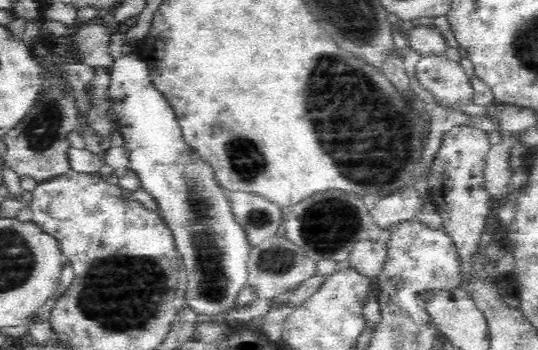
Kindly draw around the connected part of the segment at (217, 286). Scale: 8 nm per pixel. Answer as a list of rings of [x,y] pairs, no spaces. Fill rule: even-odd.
[[[132,51],[114,61],[113,66],[111,67],[110,83],[106,100],[109,101],[111,105],[117,105],[117,107],[121,109],[121,117],[123,117],[123,119],[128,119],[128,124],[114,125],[115,130],[118,131],[118,133],[122,135],[122,139],[124,139],[125,149],[128,150],[128,169],[132,170],[138,176],[142,189],[150,193],[150,195],[152,195],[152,197],[156,200],[156,205],[158,205],[159,208],[159,215],[162,219],[164,219],[168,230],[172,232],[172,236],[174,237],[174,246],[176,246],[176,252],[178,252],[181,259],[179,271],[183,276],[183,293],[186,301],[184,305],[190,306],[196,313],[203,315],[204,318],[208,318],[218,313],[227,312],[228,314],[234,311],[234,309],[236,309],[236,294],[240,291],[240,289],[242,289],[242,287],[244,287],[244,285],[247,285],[248,283],[248,270],[246,270],[246,267],[249,261],[249,254],[252,252],[253,246],[248,240],[248,235],[244,230],[244,227],[239,225],[236,217],[234,216],[228,194],[224,192],[228,189],[220,185],[220,180],[216,178],[216,170],[212,169],[212,164],[208,162],[208,159],[204,158],[204,156],[200,156],[200,152],[194,150],[194,148],[186,142],[180,124],[178,123],[178,116],[176,116],[176,112],[174,111],[172,104],[168,103],[168,100],[164,97],[164,94],[158,91],[156,86],[154,86],[148,64],[143,59],[140,59],[140,57],[138,57],[135,53],[132,53]]]

